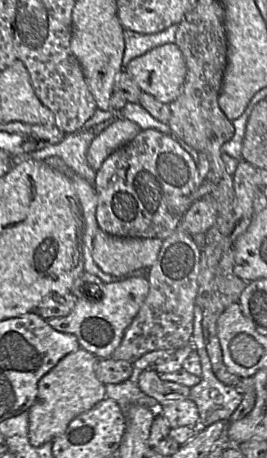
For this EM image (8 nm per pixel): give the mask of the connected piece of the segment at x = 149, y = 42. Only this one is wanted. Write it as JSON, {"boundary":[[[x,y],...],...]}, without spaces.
{"boundary":[[[171,26],[155,34],[140,34],[125,30],[125,50],[122,60],[123,70],[134,58],[137,58],[153,48],[165,44],[174,44],[176,26]]]}

